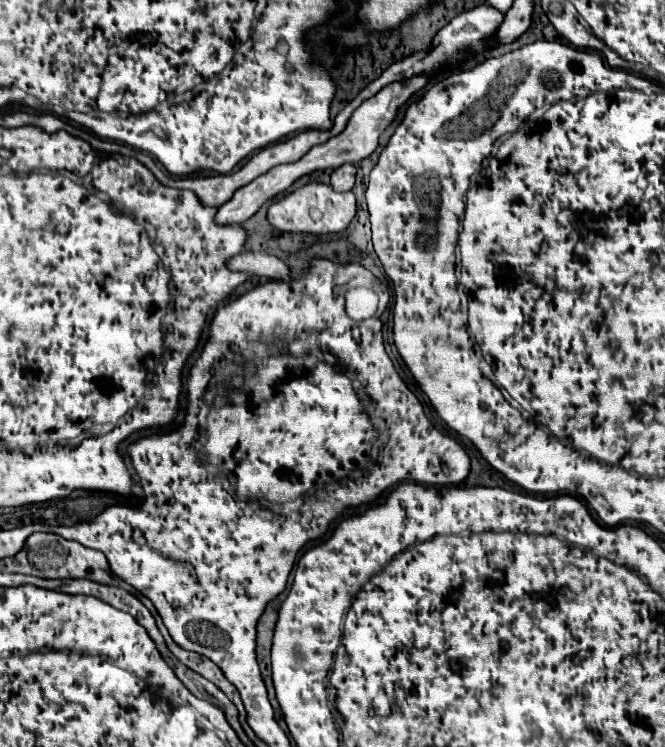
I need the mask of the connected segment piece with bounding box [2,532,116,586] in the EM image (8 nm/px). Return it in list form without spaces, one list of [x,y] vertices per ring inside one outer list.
[[[48,532],[32,534],[24,542],[24,548],[18,554],[4,558],[2,572],[20,572],[20,574],[32,574],[40,578],[90,578],[94,582],[110,584],[110,586],[116,582],[106,562],[106,556],[102,552],[84,548],[74,540],[66,540],[58,534],[48,534]]]

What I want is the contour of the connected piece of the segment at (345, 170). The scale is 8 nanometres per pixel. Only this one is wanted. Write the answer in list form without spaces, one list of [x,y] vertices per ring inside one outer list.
[[[342,164],[340,168],[336,168],[332,172],[330,184],[332,184],[332,188],[336,192],[348,192],[348,190],[354,188],[354,180],[356,180],[356,168],[354,168],[354,164]]]

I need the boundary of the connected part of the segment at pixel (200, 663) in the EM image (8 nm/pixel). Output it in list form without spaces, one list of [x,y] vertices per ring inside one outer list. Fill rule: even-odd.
[[[164,632],[164,638],[166,638],[166,644],[168,644],[168,650],[170,650],[186,668],[190,668],[190,670],[194,670],[196,674],[204,676],[206,680],[214,682],[214,684],[236,704],[236,708],[240,710],[240,724],[242,724],[242,728],[248,728],[248,724],[246,724],[246,712],[244,712],[244,706],[242,706],[242,702],[240,702],[240,694],[238,694],[238,690],[222,676],[222,670],[220,670],[214,662],[206,660],[206,656],[200,656],[200,654],[196,654],[196,652],[186,652],[184,648],[178,648],[178,644],[174,644],[174,640],[172,640],[166,632]]]

